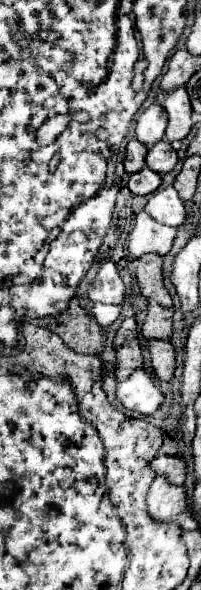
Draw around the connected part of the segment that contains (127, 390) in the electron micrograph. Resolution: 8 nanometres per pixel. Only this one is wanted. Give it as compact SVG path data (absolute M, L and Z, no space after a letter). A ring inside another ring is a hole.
M139 368L127 380L117 384L117 400L129 410L151 416L153 412L159 410L163 402L163 394L153 384L151 374Z

